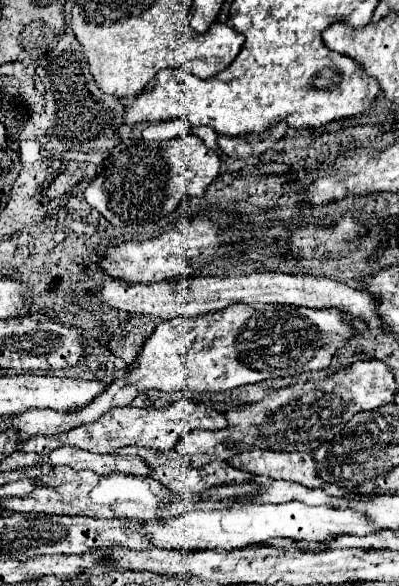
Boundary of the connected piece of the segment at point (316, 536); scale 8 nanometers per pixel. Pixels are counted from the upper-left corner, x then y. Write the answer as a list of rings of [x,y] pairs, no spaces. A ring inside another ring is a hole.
[[[298,501],[270,505],[270,503],[234,503],[234,507],[224,509],[200,509],[188,511],[174,519],[164,521],[146,521],[140,531],[146,539],[158,549],[176,549],[182,553],[192,551],[218,551],[230,553],[234,549],[246,549],[252,545],[266,543],[274,537],[294,539],[294,541],[330,541],[338,535],[372,535],[378,533],[376,527],[366,515],[350,511],[350,509],[334,509],[334,507],[310,507]]]

